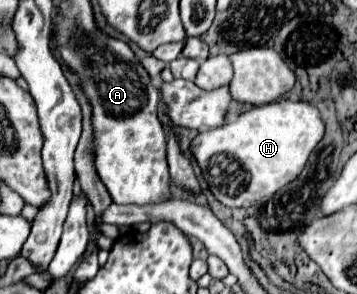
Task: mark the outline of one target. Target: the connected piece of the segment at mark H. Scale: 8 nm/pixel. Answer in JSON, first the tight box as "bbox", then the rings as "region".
{"bbox":[192,99,324,207],"region":[[[282,99],[252,107],[238,121],[196,135],[192,153],[212,195],[226,207],[242,207],[244,201],[258,201],[292,183],[302,173],[322,137],[324,121],[314,105]]]}

